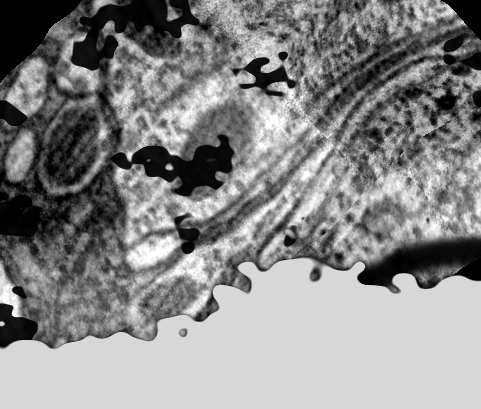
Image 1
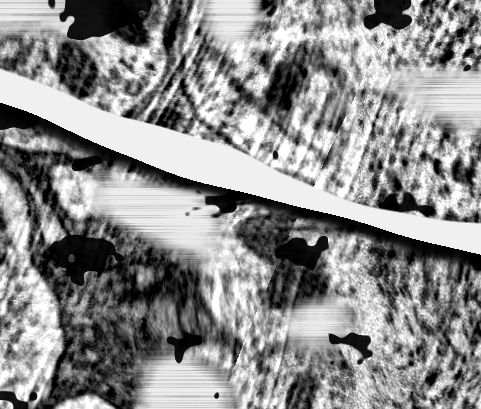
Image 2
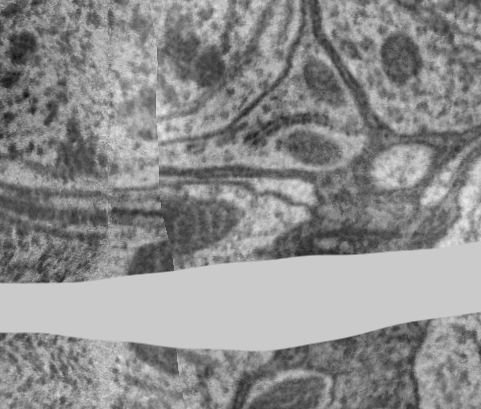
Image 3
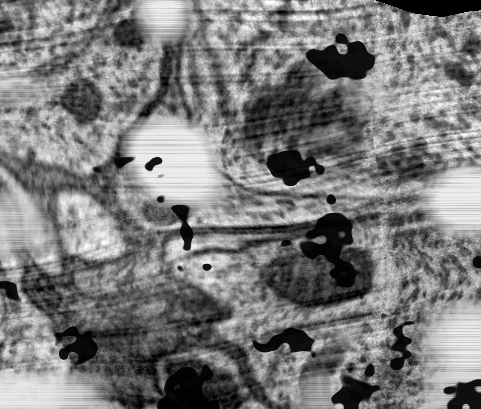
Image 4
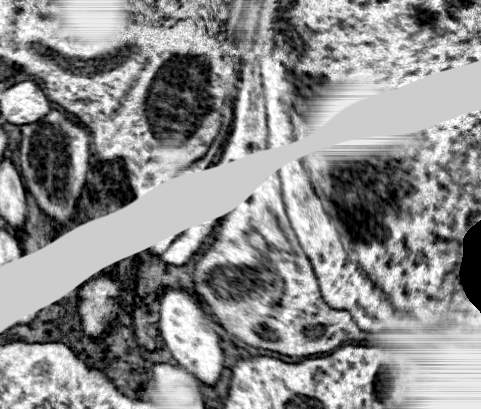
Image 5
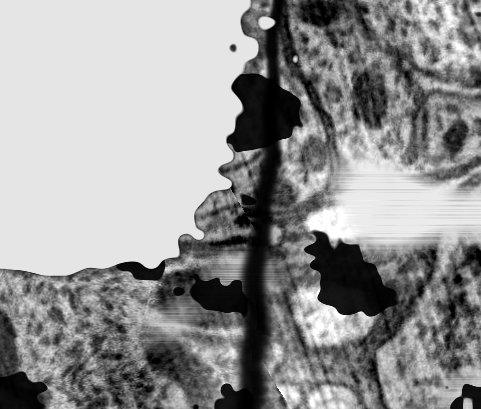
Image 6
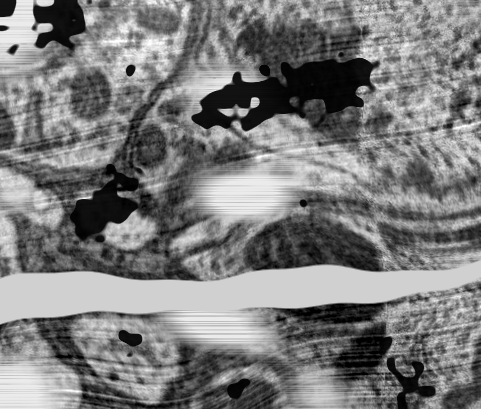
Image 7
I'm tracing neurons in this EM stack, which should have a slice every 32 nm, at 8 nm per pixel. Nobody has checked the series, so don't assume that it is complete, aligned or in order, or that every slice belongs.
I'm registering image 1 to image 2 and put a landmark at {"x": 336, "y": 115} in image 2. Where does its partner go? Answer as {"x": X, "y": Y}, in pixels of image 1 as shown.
{"x": 377, "y": 216}

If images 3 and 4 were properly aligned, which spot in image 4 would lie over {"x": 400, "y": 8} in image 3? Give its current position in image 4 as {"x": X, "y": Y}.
{"x": 80, "y": 54}

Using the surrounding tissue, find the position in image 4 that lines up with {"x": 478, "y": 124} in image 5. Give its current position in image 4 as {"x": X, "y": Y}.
{"x": 384, "y": 17}

